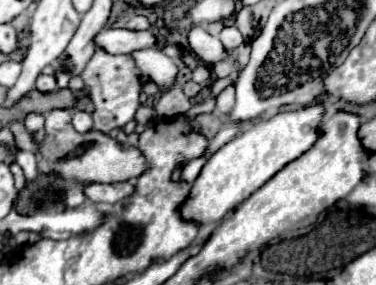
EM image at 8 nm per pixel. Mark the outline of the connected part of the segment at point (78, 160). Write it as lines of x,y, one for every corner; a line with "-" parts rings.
52,110
46,114
44,136
38,148
38,174
58,174
66,180
88,186
92,182
126,182
130,178
138,178
146,170
144,156
138,148
128,148
120,144
108,146
110,138
94,130
88,134
76,134
70,124
72,112
74,110

